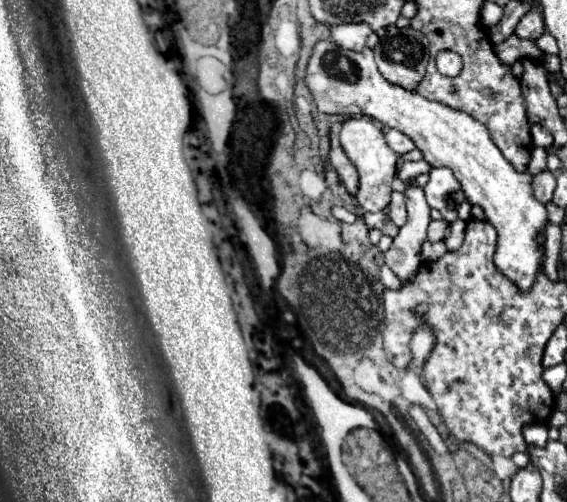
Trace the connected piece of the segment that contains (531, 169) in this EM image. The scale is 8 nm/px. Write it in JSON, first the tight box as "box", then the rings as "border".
{"box":[527,147,547,175],"border":[[[534,147],[531,151],[531,157],[527,171],[531,175],[538,174],[545,170],[547,161],[547,151],[542,147]]]}

